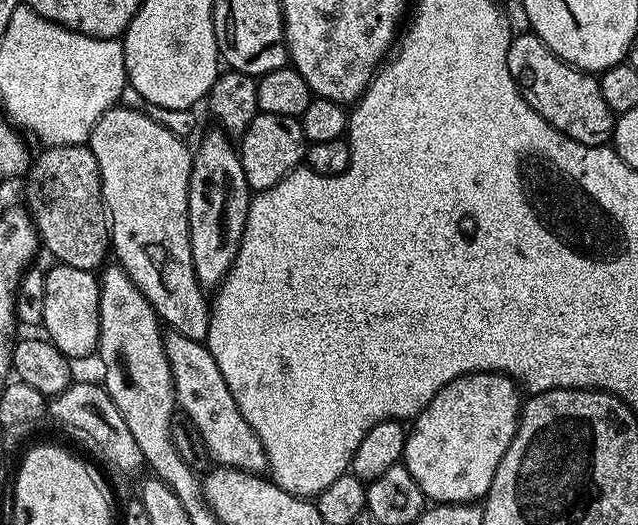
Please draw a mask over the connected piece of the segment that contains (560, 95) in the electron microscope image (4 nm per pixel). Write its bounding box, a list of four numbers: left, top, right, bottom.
[507,30,615,146]

